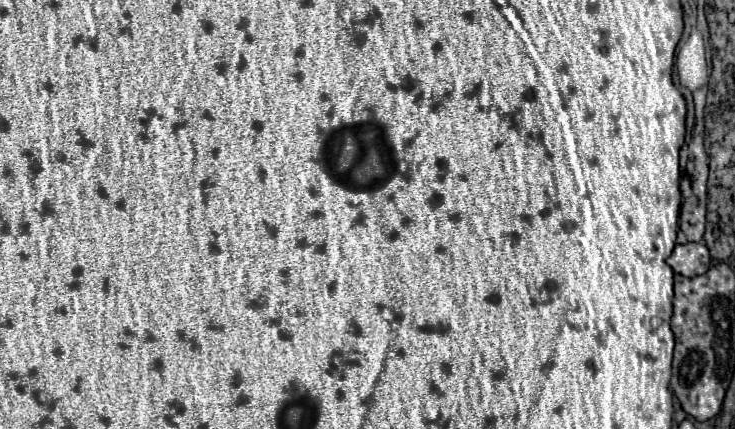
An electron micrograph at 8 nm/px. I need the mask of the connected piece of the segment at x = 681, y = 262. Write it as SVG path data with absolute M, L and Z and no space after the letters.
M685 243L685 245L675 245L667 263L673 267L675 273L683 277L697 277L709 271L711 257L703 243Z

